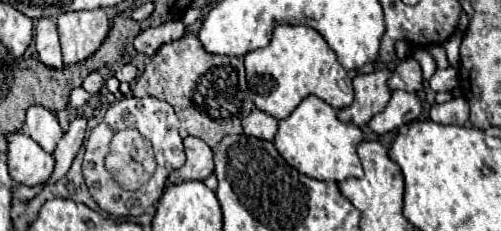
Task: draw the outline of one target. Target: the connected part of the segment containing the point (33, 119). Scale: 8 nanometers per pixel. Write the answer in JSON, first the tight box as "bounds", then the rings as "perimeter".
{"bounds":[28,106,62,154],"perimeter":[[[30,106],[28,108],[28,136],[38,142],[46,152],[52,154],[54,146],[62,138],[62,128],[54,112],[46,110],[44,106]]]}

